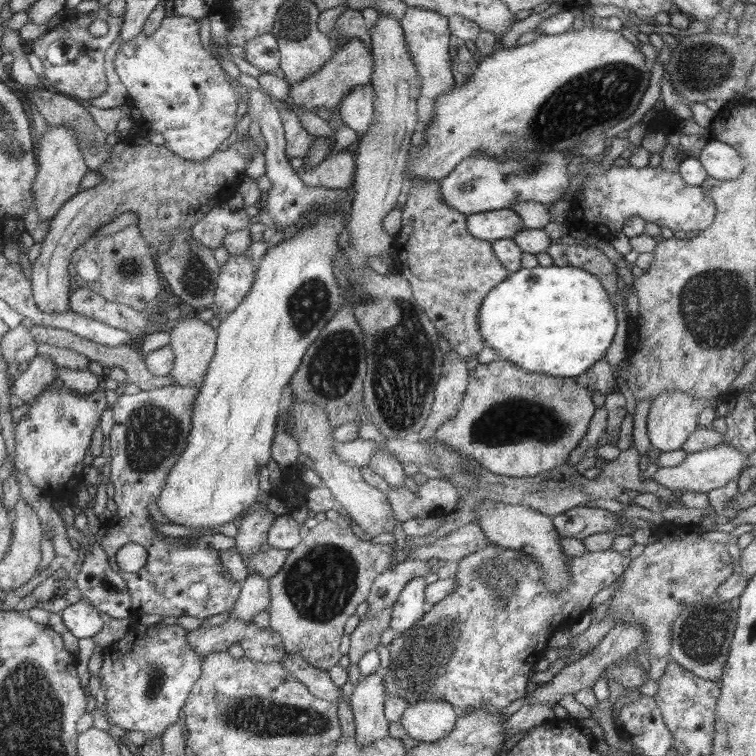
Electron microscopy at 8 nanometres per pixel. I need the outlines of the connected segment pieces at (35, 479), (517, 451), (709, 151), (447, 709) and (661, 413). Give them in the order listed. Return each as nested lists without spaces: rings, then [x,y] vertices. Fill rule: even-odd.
[[[47,388],[34,399],[30,402],[32,407],[28,413],[15,426],[15,465],[20,472],[29,476],[32,484],[40,488],[45,497],[52,496],[56,500],[62,500],[74,492],[74,486],[82,478],[82,468],[85,467],[84,458],[90,446],[90,436],[94,434],[94,428],[98,426],[102,412],[108,408],[108,402],[104,398],[104,392],[98,390],[88,396],[82,396],[82,394],[72,395],[68,391],[55,388]]]
[[[500,360],[478,363],[470,376],[470,384],[458,414],[438,428],[432,439],[447,444],[450,450],[479,462],[498,476],[536,476],[566,463],[570,452],[586,434],[590,418],[594,416],[593,392],[580,386],[576,378],[526,372],[511,362]]]
[[[709,138],[697,159],[710,177],[723,181],[738,179],[745,165],[739,152],[718,138]]]
[[[436,698],[409,704],[399,722],[408,737],[422,743],[434,743],[452,733],[459,715],[449,702]]]
[[[664,392],[660,396],[656,396],[656,400],[651,402],[651,407],[647,415],[647,432],[651,440],[651,446],[659,448],[661,452],[672,452],[672,450],[680,450],[687,439],[694,434],[698,425],[698,415],[704,408],[717,408],[720,401],[700,401],[695,397],[688,396],[687,393]]]

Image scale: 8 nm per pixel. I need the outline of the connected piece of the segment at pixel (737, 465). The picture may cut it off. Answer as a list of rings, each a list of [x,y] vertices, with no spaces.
[[[723,443],[714,448],[707,448],[700,452],[686,453],[684,462],[674,467],[659,467],[654,473],[652,479],[656,484],[669,488],[671,491],[692,490],[694,492],[708,493],[714,488],[726,486],[730,480],[737,480],[742,472],[742,468],[747,466],[746,458],[750,454],[742,453]]]

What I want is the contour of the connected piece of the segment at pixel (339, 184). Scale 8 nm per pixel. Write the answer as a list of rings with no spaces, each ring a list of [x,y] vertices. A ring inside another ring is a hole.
[[[342,149],[326,157],[315,167],[303,165],[297,175],[306,186],[318,188],[346,189],[355,179],[356,160],[351,149]]]

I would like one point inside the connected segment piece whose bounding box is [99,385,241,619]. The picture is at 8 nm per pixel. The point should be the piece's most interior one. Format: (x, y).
(180, 578)

